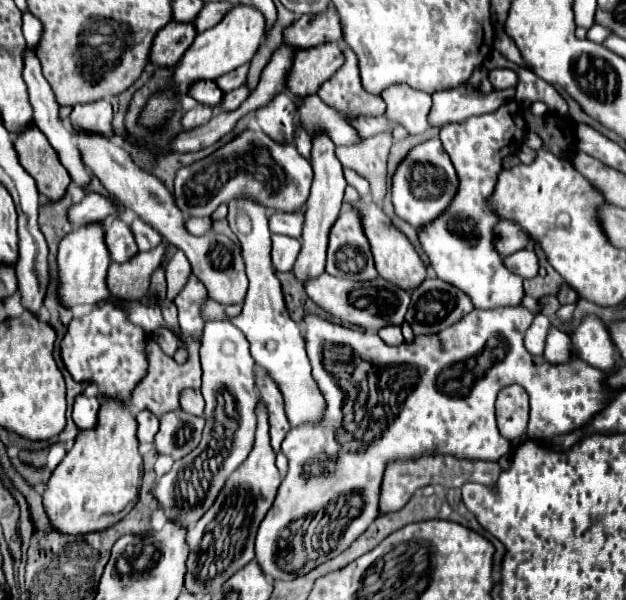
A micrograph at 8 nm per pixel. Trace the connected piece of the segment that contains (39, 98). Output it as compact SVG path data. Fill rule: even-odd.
M28 46L24 48L24 82L28 86L28 94L30 94L30 104L34 108L34 122L36 126L46 134L48 142L52 144L52 148L58 152L60 156L60 162L66 166L68 174L72 176L72 180L78 184L78 186L84 186L90 182L90 174L86 172L84 164L80 162L80 150L76 148L76 142L74 142L74 136L72 132L64 126L64 122L58 118L58 104L54 100L54 94L50 90L50 84L46 82L46 78L42 76L42 66L40 66L40 60L36 56L36 52L28 52Z

